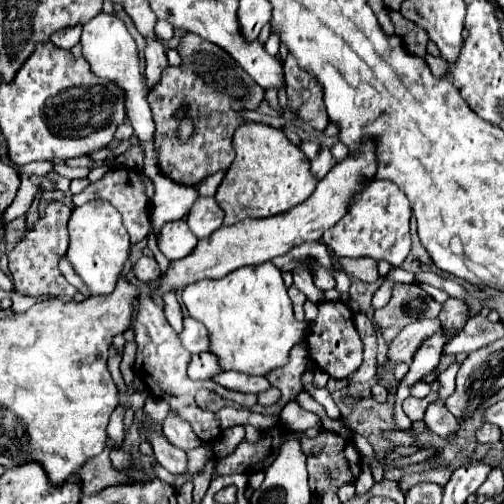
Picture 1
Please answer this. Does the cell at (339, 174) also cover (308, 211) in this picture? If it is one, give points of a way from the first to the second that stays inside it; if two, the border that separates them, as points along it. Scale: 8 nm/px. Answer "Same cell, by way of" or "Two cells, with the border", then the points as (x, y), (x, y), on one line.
Same cell, by way of (322, 193)

